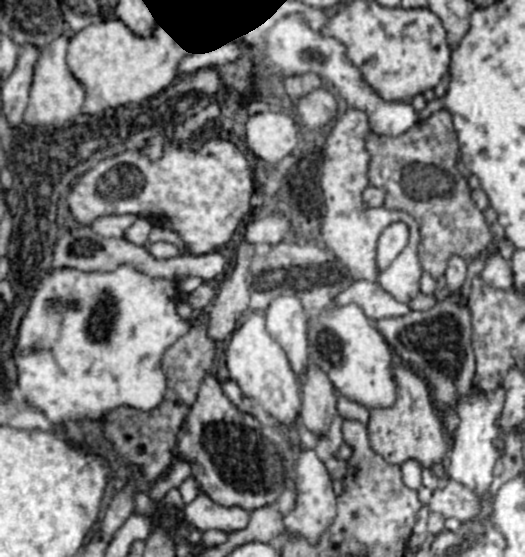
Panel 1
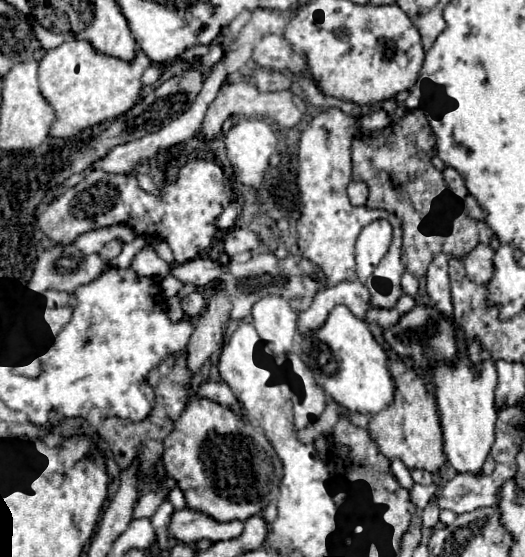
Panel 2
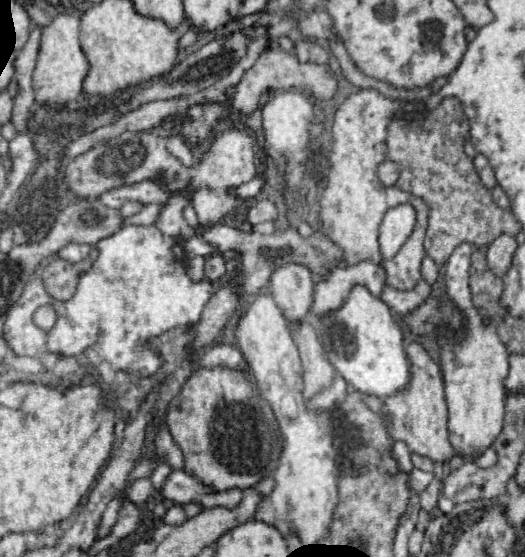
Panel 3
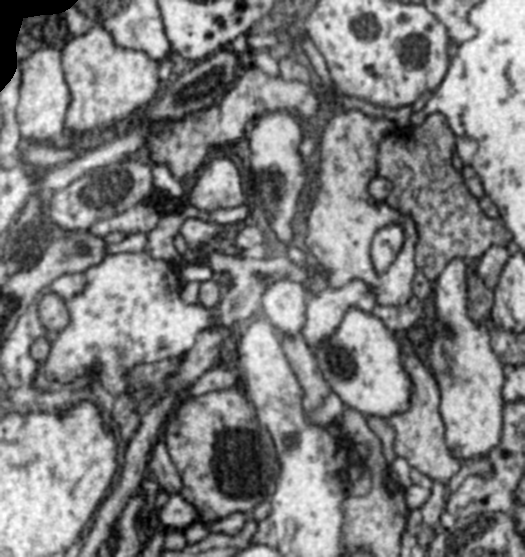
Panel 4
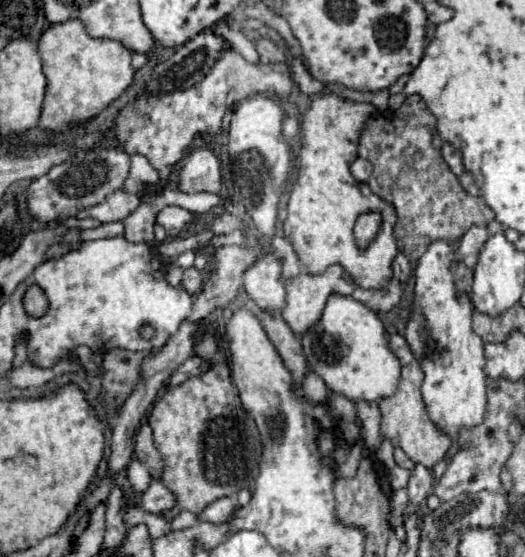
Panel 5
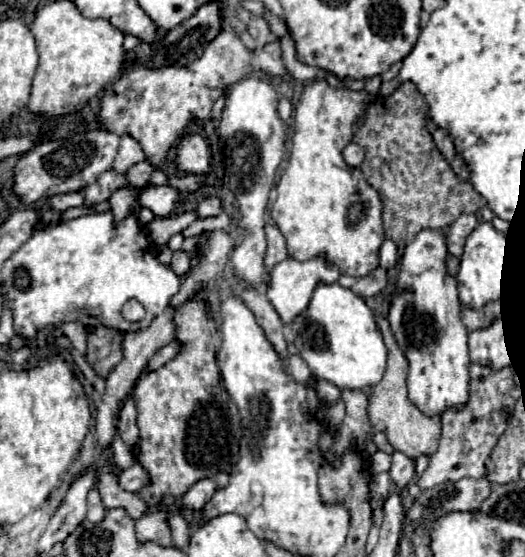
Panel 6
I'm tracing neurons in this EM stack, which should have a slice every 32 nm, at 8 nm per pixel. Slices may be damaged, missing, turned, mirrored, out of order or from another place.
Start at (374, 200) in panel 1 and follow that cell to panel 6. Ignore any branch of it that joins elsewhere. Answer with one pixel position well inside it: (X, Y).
(354, 155)

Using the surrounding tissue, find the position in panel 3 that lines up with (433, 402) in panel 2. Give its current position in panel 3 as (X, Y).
(443, 389)

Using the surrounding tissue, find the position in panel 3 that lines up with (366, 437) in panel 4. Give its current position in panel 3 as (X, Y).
(366, 418)

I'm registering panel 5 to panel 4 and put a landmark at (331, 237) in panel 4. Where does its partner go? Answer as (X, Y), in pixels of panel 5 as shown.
(312, 220)

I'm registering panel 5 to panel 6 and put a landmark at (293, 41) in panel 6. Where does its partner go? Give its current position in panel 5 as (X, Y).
(299, 57)

